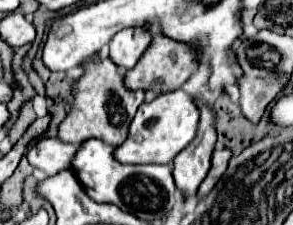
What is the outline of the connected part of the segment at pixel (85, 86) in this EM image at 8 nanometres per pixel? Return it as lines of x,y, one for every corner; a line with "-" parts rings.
89,59
83,67
85,75
75,83
69,113
59,127
59,139
73,145
81,145
87,139
101,139
113,147
119,147
129,135
129,125
139,105
143,103
145,93
129,93
125,85
121,85
121,71
117,65
113,65
111,59
105,59
101,63
93,63
93,59

